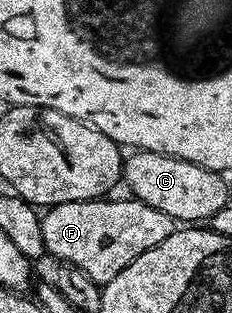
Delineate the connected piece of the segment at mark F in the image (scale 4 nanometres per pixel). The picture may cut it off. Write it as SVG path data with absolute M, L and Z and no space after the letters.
M114 199L60 203L49 206L41 214L47 254L80 267L88 279L101 286L116 279L132 259L156 247L156 243L164 243L176 228L175 221L164 215L164 211L156 211L156 207L148 207L142 201L110 200Z

